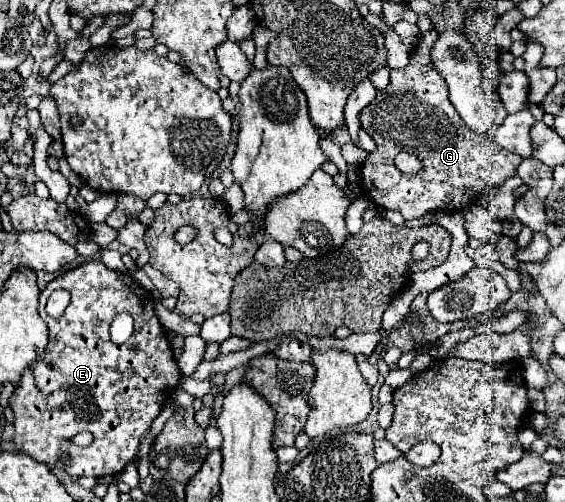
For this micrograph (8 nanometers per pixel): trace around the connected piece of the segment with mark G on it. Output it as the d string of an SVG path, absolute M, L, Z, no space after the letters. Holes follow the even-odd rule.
M434 29L420 35L420 43L410 55L410 63L404 69L392 69L390 85L384 91L378 91L376 101L362 111L362 129L372 135L378 145L364 161L360 181L362 193L382 209L402 211L406 221L420 219L438 209L460 211L476 201L480 191L514 177L522 163L520 155L498 147L492 133L478 135L462 123L462 117L448 99L444 79L434 71L430 61L430 47L436 39L438 33ZM400 151L414 153L422 159L424 171L420 173L420 179L402 175L394 167L394 157Z

